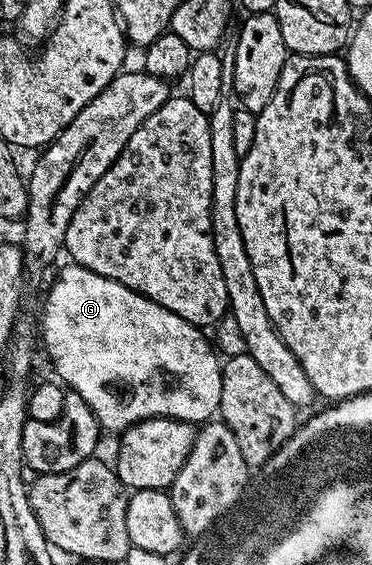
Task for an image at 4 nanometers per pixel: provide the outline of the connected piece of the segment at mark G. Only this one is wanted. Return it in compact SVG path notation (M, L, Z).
M68 264L57 274L57 279L53 282L53 287L49 290L49 295L45 298L45 307L41 310L41 326L39 322L39 338L45 341L45 350L49 353L49 358L53 361L53 366L57 369L56 377L70 391L83 396L83 400L91 408L91 412L97 417L98 423L109 430L124 432L137 422L142 422L144 418L178 418L180 422L192 422L194 424L204 423L212 419L218 413L221 405L221 367L222 363L217 362L217 354L209 350L209 342L204 338L202 331L198 327L191 325L187 320L175 316L167 308L155 304L147 296L119 284L119 280L107 280L107 276L99 276L97 272L91 272L87 268L76 264Z

